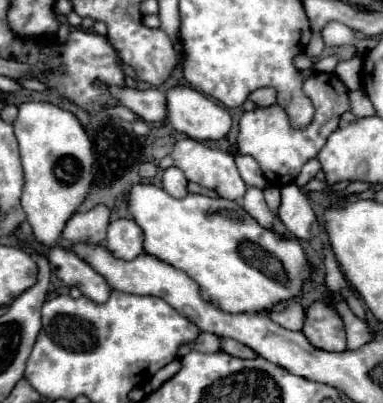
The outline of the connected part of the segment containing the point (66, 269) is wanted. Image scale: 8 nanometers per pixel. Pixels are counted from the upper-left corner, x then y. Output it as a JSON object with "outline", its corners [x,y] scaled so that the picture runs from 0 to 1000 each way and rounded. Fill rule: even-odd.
{"outline":[[[138,613],[128,623],[128,658],[164,702],[206,712],[211,727],[248,752],[274,752],[295,722],[290,707],[191,623]]]}

